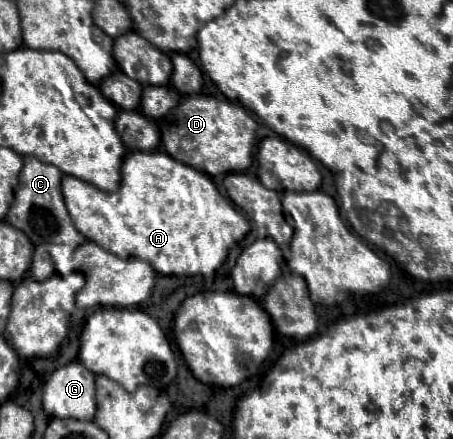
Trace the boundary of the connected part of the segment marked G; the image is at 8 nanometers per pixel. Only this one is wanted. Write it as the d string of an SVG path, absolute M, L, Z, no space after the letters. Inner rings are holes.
M77 360L55 370L45 382L43 408L53 418L93 420L97 412L95 374Z

